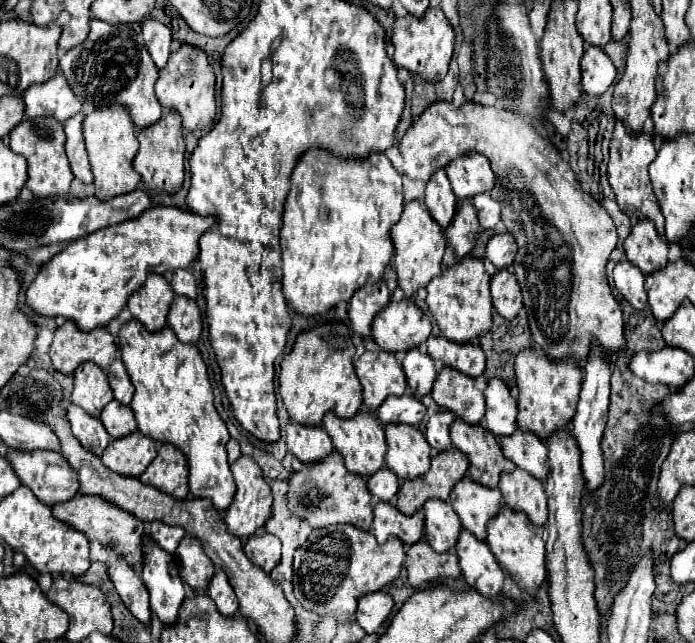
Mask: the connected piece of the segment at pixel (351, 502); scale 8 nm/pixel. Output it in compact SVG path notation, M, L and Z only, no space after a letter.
M333 451L321 463L303 465L301 471L291 473L287 501L289 501L289 511L305 519L311 527L329 527L337 523L347 523L361 531L371 531L373 523L371 493L363 477L349 473L345 469L345 461L341 461L341 455L337 451Z

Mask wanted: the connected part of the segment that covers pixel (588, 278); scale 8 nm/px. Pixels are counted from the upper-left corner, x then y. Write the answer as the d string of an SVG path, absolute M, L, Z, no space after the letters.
M433 103L425 113L411 125L411 129L401 137L399 151L403 157L403 169L409 179L429 181L431 173L445 167L455 157L465 155L467 151L477 151L491 161L495 171L495 187L491 197L501 205L501 221L505 229L515 237L519 251L513 261L513 273L517 283L523 289L523 303L529 319L529 329L533 341L543 349L551 361L561 361L573 357L583 369L591 351L593 339L599 343L601 351L615 355L625 349L623 335L623 315L621 307L615 301L607 277L605 265L611 251L617 245L617 231L611 217L605 209L581 189L571 171L569 163L561 159L559 151L551 145L549 139L543 139L541 133L521 117L511 111L493 107L493 105L475 105L465 103L455 107L453 103Z

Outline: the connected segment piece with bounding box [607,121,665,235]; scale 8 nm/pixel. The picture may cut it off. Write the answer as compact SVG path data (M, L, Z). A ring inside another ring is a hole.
M621 121L615 123L615 131L611 137L611 159L609 159L609 167L607 167L607 179L609 179L609 185L615 193L617 205L623 213L627 213L635 219L643 219L643 217L651 219L657 227L657 233L663 235L665 219L663 219L663 213L661 213L659 203L655 199L649 171L647 171L647 167L651 165L655 155L657 155L657 151L653 147L653 137L649 133L633 135L633 133L627 133L627 129Z

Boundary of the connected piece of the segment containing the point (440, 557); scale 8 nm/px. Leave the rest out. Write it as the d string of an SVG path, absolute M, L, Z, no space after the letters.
M419 541L417 545L411 545L407 549L407 581L411 587L419 587L427 581L437 579L457 579L461 575L457 555L451 553L435 553L429 543Z

